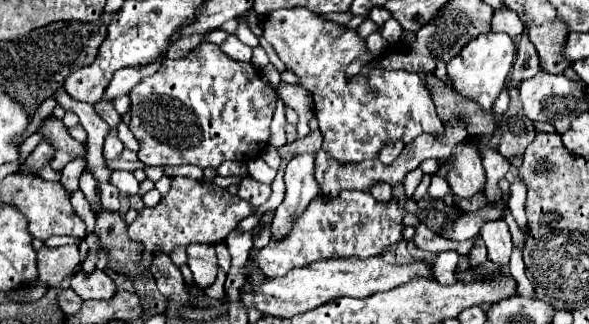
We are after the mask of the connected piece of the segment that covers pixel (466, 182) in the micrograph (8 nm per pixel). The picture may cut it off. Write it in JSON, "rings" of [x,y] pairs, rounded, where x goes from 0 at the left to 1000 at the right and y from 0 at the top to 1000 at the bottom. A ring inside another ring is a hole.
{"rings":[[[779,441],[769,460],[769,515],[762,528],[762,577],[772,602],[800,614],[823,583],[823,522],[817,509],[817,478],[803,441]]]}

